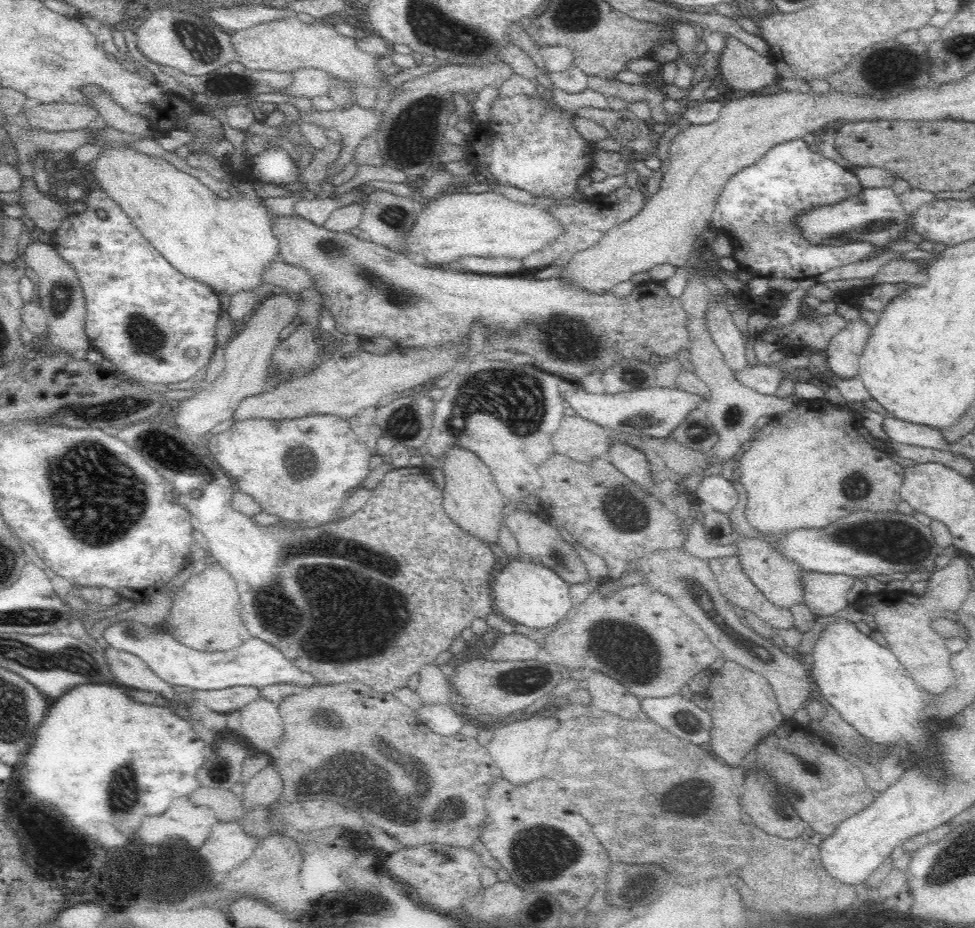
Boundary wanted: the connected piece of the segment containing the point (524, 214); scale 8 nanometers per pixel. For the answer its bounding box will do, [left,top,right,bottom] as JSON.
[405,190,564,266]

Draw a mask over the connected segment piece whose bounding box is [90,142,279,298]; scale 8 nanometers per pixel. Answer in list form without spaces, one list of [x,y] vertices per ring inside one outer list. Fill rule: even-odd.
[[[104,143],[105,149],[97,156],[93,162],[90,162],[92,168],[94,168],[94,176],[100,184],[100,188],[118,203],[118,206],[126,212],[131,218],[132,224],[142,233],[142,236],[176,269],[176,271],[182,273],[187,278],[192,278],[201,284],[206,284],[209,288],[214,290],[214,293],[218,296],[220,294],[228,294],[234,296],[238,292],[244,292],[244,290],[258,290],[260,286],[264,286],[262,281],[262,273],[271,265],[271,262],[279,260],[279,242],[273,233],[273,217],[266,212],[266,208],[260,203],[260,196],[256,195],[252,182],[244,181],[245,176],[239,178],[237,183],[236,196],[230,196],[227,199],[221,199],[216,193],[208,189],[198,179],[183,173],[176,169],[171,163],[162,160],[162,158],[147,156],[146,154],[137,152],[132,148],[127,148],[124,143]],[[243,190],[246,192],[246,196],[240,198],[238,192]]]

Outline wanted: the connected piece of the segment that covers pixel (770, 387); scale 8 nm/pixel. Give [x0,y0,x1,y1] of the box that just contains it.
[735,365,784,395]

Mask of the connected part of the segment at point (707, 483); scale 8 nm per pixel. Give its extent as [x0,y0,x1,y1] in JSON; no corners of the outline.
[691,474,738,514]

